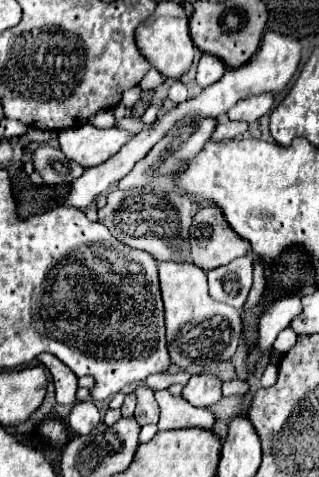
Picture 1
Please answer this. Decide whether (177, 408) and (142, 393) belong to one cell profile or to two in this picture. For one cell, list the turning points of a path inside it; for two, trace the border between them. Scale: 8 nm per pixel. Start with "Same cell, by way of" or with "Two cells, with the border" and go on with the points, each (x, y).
Two cells, with the border (155, 391), (156, 402), (159, 406), (159, 422), (157, 423), (157, 425)

